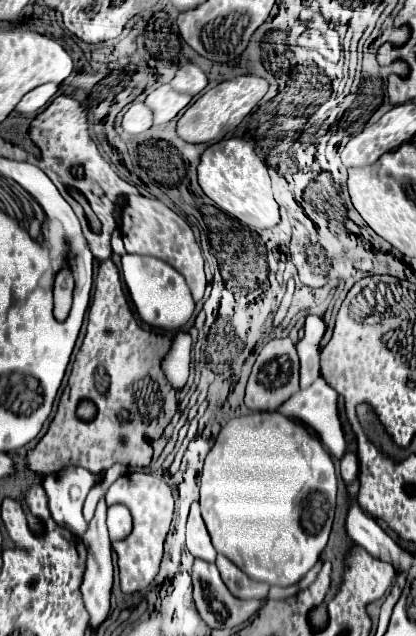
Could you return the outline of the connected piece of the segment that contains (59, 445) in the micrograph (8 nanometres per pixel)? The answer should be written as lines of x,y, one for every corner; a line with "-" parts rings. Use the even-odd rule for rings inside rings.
105,260
99,266
87,334
75,358
67,390
61,394
57,414
49,424
47,434
27,452
27,468
37,474
53,474
67,466
105,472
117,462
137,466
137,456
139,464
149,464
153,456
149,438
161,438
177,410
175,388
161,370
161,360
169,352
169,346
171,338
167,334
153,334
137,324
123,294
119,272
111,260
-
81,400
91,400
97,406
97,416
91,422
83,422
75,416

